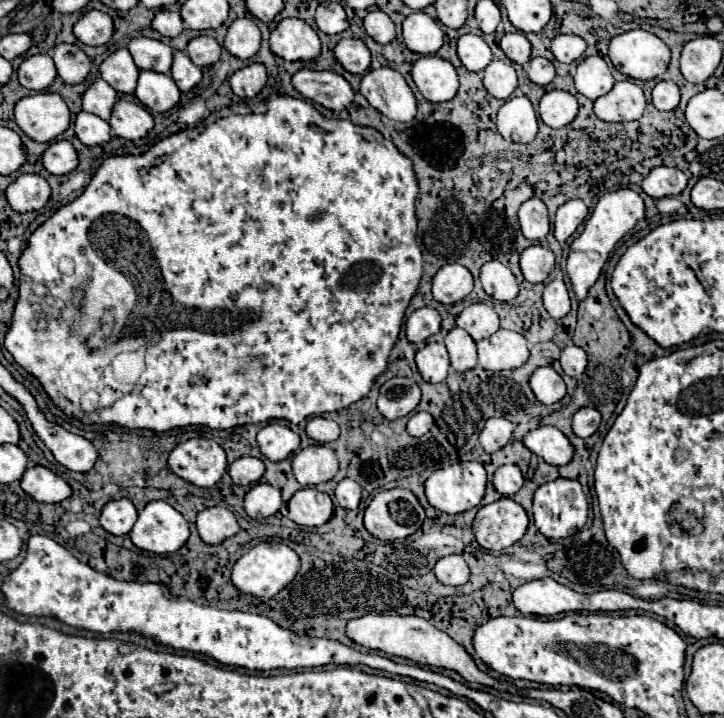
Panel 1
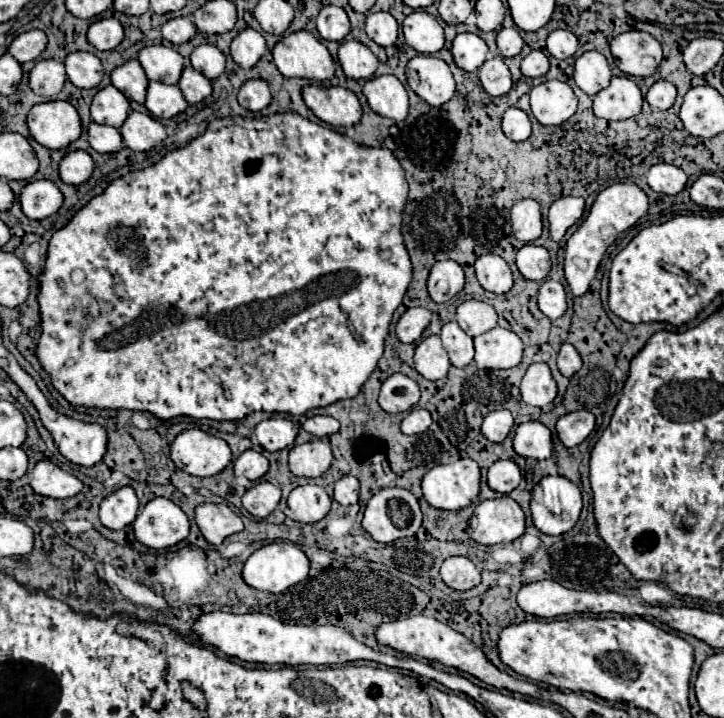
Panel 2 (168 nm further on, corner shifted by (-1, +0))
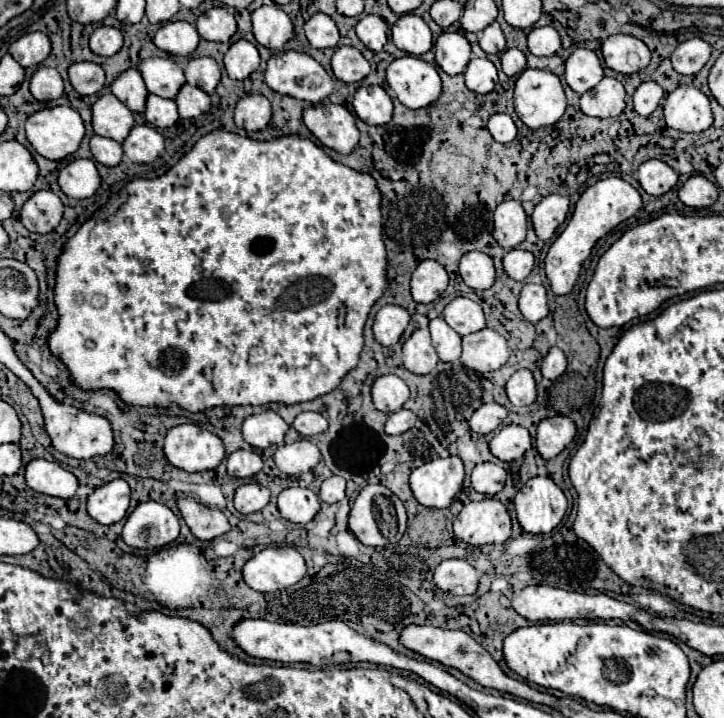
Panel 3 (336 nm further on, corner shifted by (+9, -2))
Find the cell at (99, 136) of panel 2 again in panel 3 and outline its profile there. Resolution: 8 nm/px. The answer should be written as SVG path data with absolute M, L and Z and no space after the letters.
M92 135L90 137L90 151L94 155L94 159L102 165L114 167L120 163L122 159L122 151L120 151L120 143L116 143L114 139L104 139L102 135Z

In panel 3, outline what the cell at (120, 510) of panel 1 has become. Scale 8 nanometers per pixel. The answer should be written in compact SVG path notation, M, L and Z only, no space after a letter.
M114 479L92 491L88 497L88 515L100 525L114 525L124 519L130 503L130 487L124 479Z

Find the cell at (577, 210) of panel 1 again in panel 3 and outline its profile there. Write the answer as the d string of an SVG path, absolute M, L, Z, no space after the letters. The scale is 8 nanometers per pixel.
M562 195L544 197L532 213L532 223L534 223L536 235L542 241L548 241L554 235L554 231L566 221L568 209L570 209L568 197L562 197Z

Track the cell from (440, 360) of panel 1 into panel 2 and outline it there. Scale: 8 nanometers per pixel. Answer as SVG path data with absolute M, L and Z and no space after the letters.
M430 335L430 337L422 339L422 341L416 345L414 369L416 369L422 377L426 377L426 379L430 379L430 381L442 379L442 377L446 377L448 367L450 367L448 353L444 351L442 341L440 341L438 335Z

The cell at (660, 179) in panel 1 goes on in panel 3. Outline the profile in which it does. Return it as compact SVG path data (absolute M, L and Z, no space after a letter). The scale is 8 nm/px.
M650 159L640 165L640 169L636 171L636 179L648 195L664 195L678 183L678 173L664 161Z

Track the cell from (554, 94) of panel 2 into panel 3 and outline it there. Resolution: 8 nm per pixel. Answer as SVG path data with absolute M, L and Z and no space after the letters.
M526 69L514 87L514 107L530 129L554 125L566 111L560 79L548 71Z

